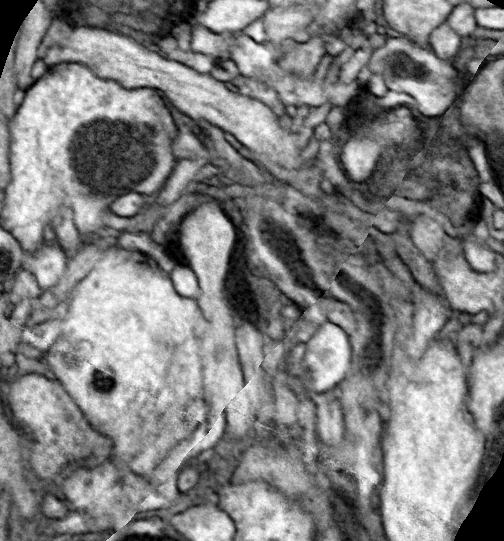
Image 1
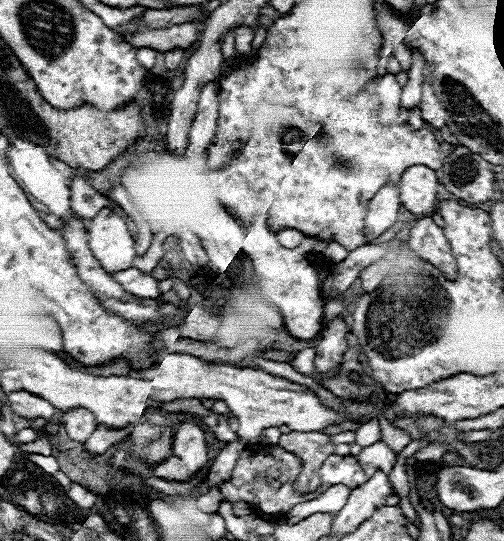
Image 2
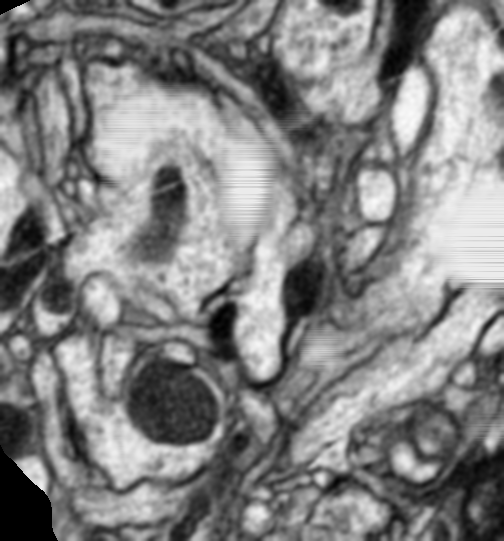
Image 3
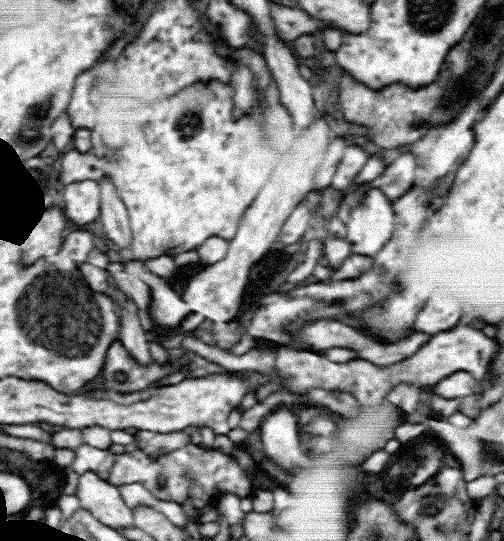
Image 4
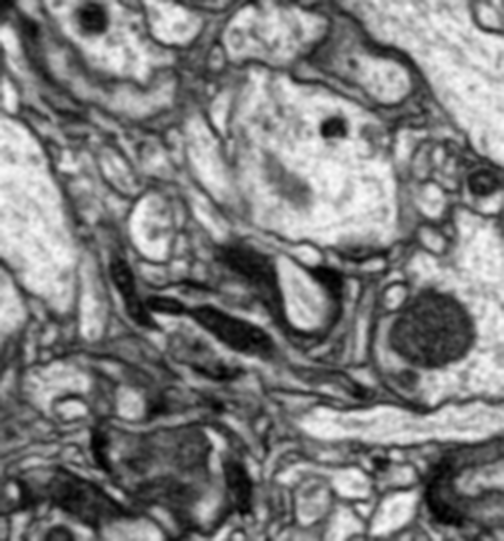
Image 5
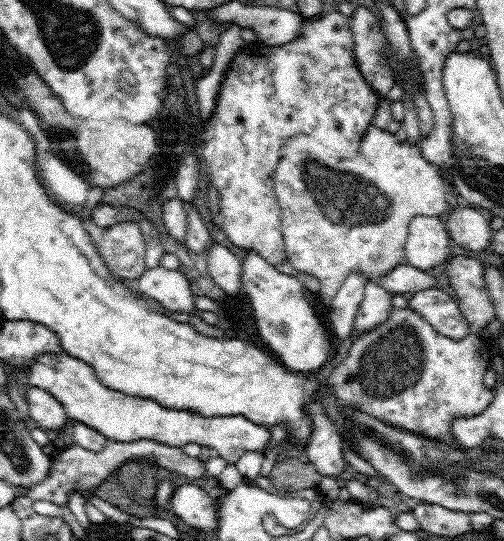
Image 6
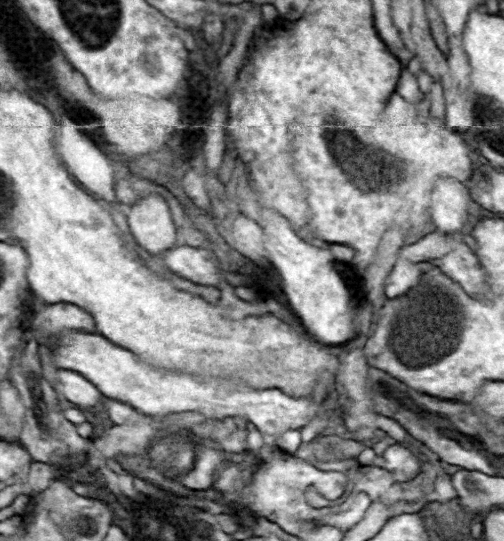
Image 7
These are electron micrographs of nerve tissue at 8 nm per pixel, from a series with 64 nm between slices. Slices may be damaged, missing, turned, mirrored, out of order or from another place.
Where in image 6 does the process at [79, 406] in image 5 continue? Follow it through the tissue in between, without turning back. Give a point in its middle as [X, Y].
[43, 408]

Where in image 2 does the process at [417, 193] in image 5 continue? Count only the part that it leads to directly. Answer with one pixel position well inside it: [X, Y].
[418, 186]

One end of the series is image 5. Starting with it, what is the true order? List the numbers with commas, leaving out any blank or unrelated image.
5, 1, 4, 2, 3, 7, 6

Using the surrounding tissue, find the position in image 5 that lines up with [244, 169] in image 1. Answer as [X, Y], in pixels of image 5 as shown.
[309, 383]

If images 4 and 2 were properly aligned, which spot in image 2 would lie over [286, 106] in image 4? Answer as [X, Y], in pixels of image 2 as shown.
[193, 121]

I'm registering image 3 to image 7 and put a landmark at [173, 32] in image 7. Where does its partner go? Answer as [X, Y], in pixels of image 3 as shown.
[274, 32]

